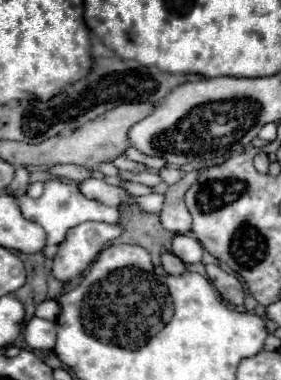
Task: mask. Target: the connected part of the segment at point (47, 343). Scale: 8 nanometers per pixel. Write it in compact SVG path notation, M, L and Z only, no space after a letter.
M33 317L25 325L25 341L33 349L51 349L55 345L55 323Z

